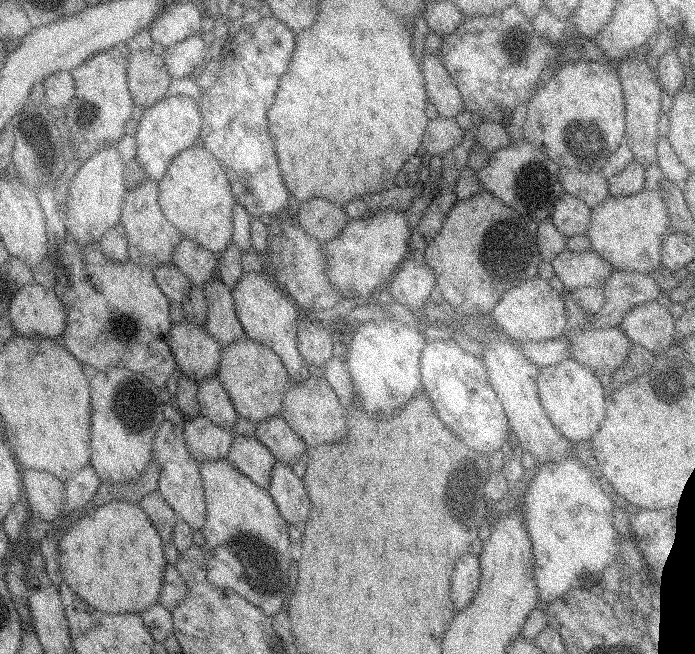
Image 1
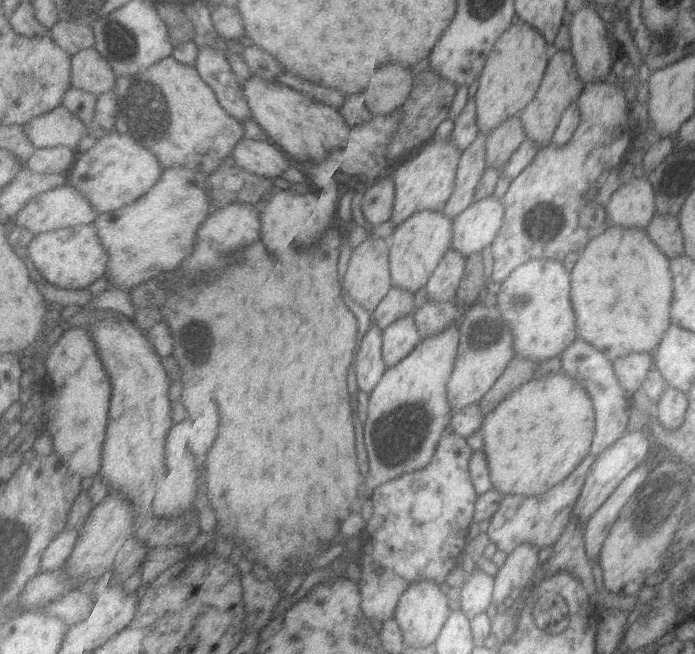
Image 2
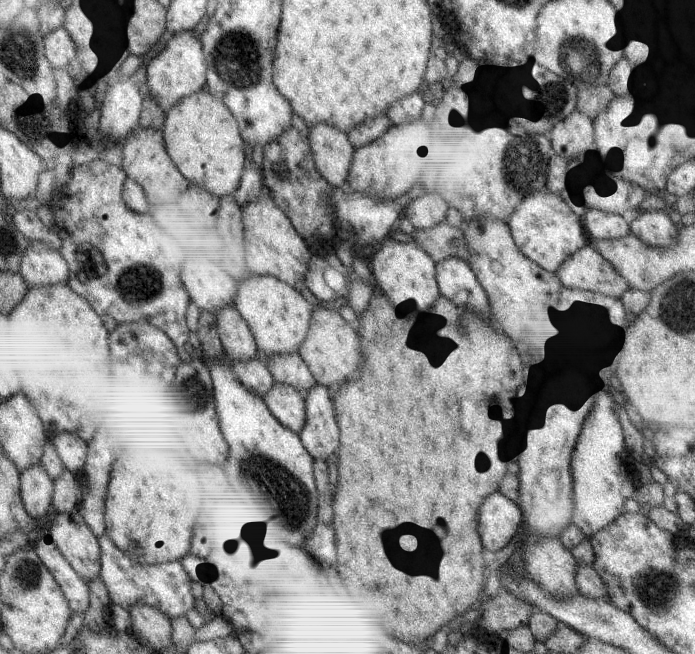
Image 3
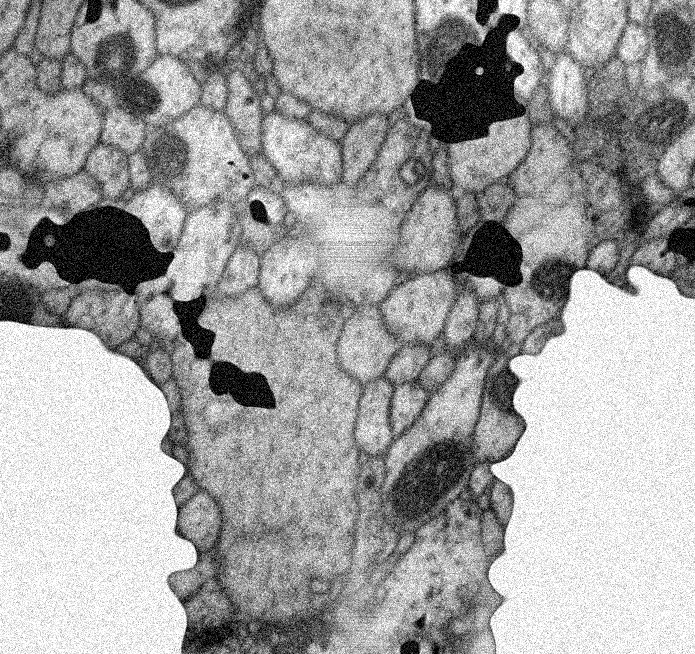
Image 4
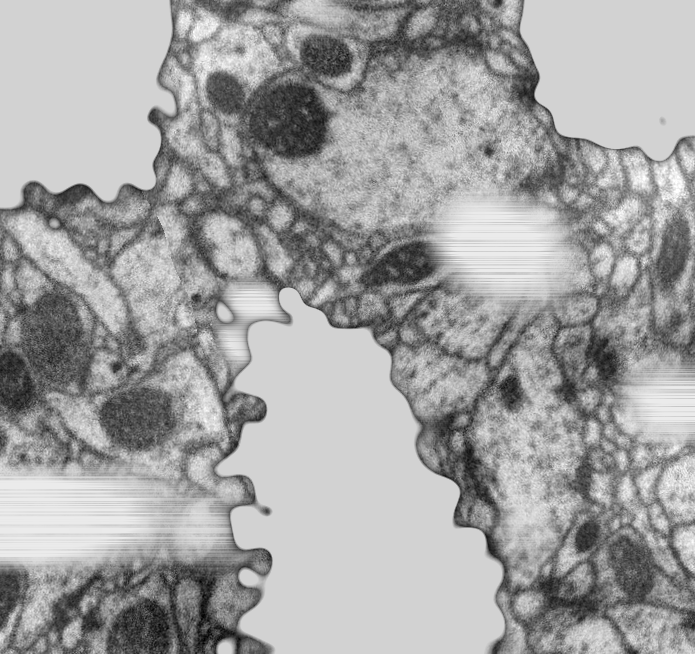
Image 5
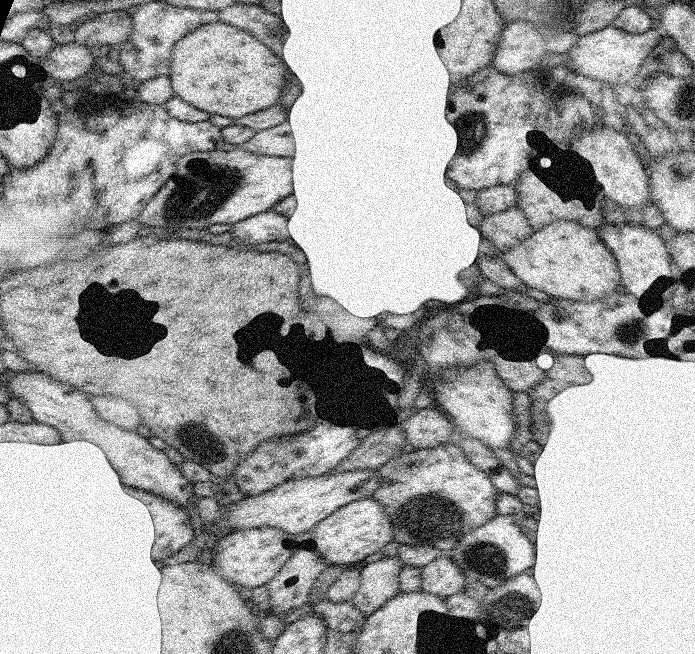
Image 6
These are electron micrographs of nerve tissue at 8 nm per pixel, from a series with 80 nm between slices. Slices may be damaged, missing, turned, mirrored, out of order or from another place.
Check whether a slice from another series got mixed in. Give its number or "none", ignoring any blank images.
5

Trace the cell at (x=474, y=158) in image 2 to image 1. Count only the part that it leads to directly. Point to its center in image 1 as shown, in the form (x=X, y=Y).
(x=221, y=321)

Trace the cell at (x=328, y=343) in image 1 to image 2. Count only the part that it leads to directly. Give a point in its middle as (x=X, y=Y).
(x=378, y=204)

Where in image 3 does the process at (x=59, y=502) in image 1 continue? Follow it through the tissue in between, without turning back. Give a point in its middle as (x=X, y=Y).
(x=73, y=452)

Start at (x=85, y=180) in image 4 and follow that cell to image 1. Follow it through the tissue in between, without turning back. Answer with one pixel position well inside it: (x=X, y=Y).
(x=575, y=270)

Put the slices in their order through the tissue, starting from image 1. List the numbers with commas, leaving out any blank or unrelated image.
1, 6, 2, 3, 4

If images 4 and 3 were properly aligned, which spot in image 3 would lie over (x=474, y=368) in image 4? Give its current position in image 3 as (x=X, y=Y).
(x=220, y=368)

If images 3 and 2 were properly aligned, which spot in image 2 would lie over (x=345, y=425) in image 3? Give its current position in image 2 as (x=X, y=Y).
(x=347, y=348)

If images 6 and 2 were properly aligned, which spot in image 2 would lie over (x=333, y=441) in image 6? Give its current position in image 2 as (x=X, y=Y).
(x=242, y=231)

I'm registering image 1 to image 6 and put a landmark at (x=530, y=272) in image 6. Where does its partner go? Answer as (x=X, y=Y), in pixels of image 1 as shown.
(x=220, y=223)

